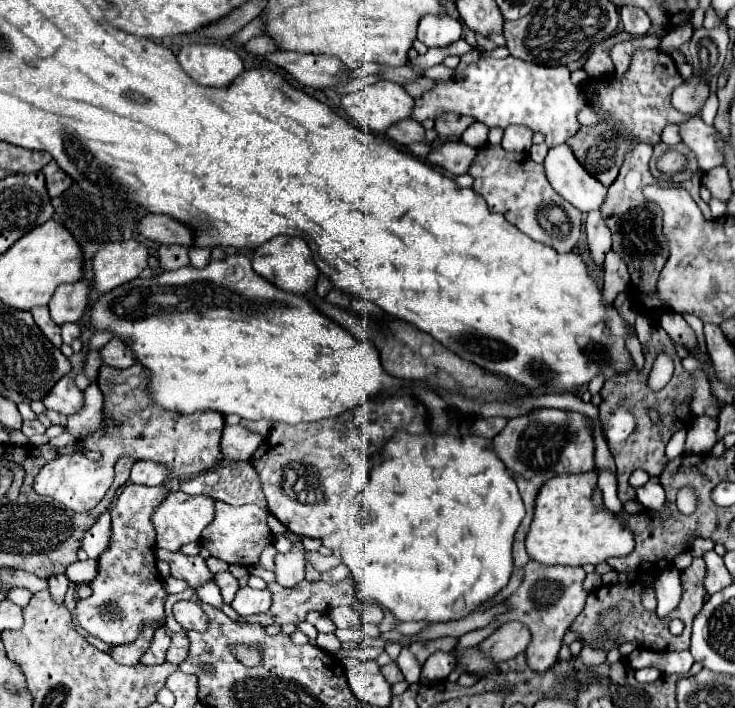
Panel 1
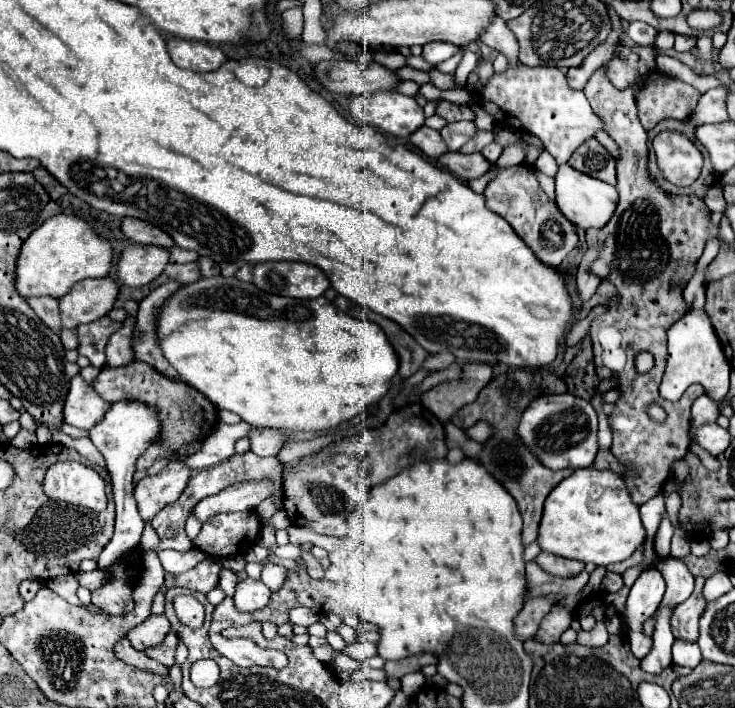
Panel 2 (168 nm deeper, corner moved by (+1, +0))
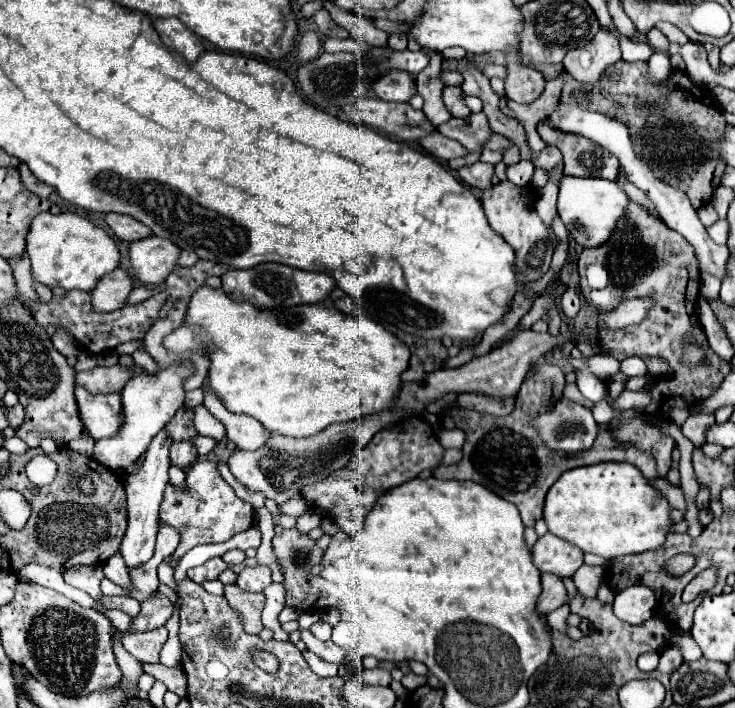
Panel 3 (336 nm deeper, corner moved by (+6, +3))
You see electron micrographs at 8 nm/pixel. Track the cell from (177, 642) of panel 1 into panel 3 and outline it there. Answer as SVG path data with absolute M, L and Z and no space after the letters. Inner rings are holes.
M155 628L149 632L135 632L123 636L123 648L139 662L159 662L159 652L167 642L167 630Z

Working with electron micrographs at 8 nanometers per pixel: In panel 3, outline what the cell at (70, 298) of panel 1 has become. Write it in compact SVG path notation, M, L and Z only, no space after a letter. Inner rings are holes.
M117 268L115 272L103 276L95 286L93 294L93 308L97 312L113 312L127 306L127 298L133 290L135 282L125 268Z

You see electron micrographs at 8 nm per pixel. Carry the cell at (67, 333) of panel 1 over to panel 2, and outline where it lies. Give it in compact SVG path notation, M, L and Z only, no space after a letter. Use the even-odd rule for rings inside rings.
M108 317L78 326L78 353L86 355L90 361L98 361L98 367L104 367L106 365L106 355L104 355L106 341L118 329L120 329L120 323L112 323Z

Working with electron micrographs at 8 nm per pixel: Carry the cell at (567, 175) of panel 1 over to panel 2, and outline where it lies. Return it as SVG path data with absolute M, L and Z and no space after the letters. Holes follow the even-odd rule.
M562 163L556 173L556 203L560 211L570 219L570 221L580 221L584 229L588 227L604 227L608 219L612 217L616 209L616 189L604 181L598 181L590 175L584 175L570 167L568 163Z

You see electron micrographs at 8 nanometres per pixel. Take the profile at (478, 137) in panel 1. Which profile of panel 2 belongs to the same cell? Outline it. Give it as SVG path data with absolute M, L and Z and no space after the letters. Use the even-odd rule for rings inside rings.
M478 129L478 131L474 133L474 137L472 137L460 151L462 151L462 153L482 151L488 143L492 143L492 139L494 139L494 133L492 133L492 131L482 131L482 129Z

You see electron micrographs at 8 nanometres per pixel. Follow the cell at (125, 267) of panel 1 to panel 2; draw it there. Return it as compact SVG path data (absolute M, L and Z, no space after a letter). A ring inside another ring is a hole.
M128 245L116 265L116 277L122 285L142 287L154 281L168 263L168 249L154 245Z

